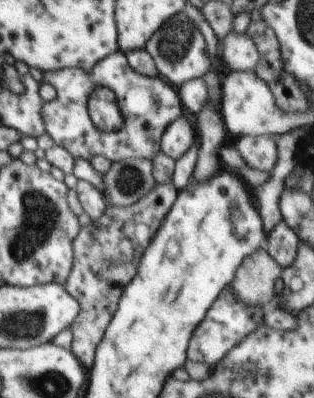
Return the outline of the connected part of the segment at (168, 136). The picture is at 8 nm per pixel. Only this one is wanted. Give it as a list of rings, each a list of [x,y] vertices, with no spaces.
[[[181,115],[167,126],[167,130],[163,132],[161,138],[161,151],[174,161],[179,160],[189,152],[189,148],[195,144],[197,134],[193,134],[193,128],[189,124],[189,120]]]

